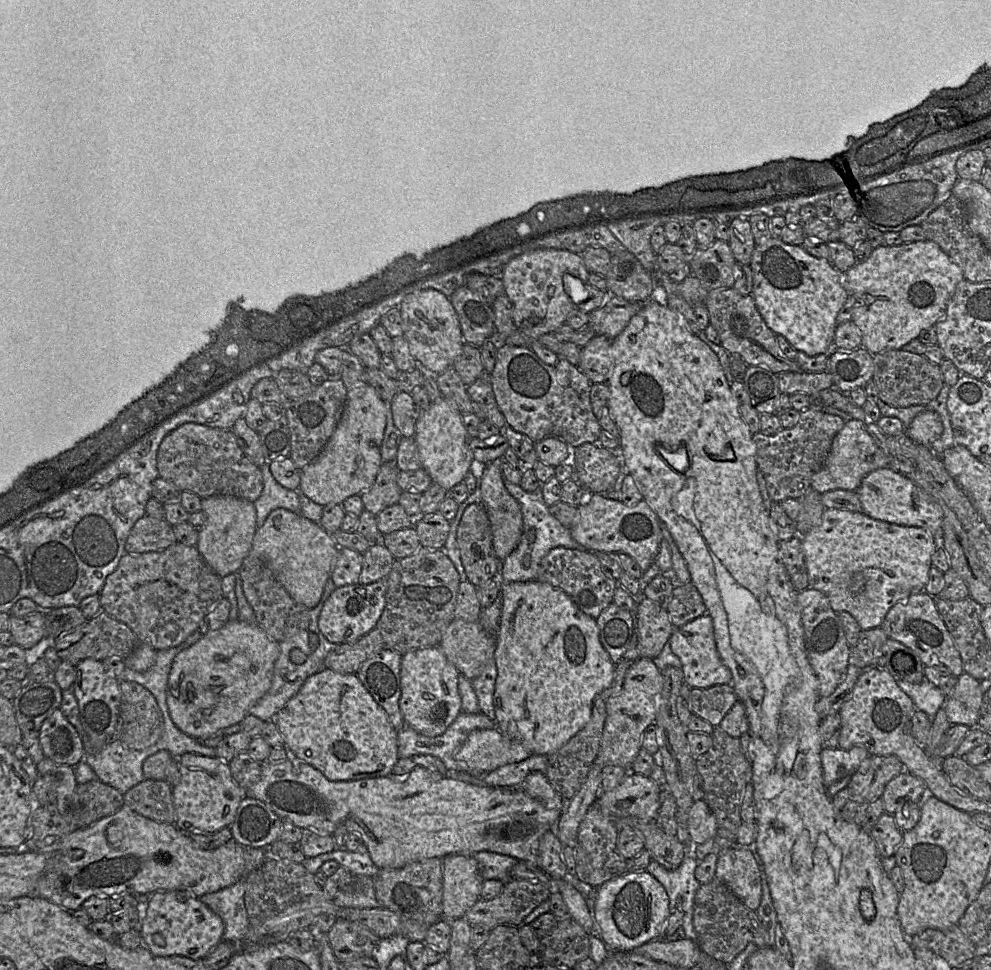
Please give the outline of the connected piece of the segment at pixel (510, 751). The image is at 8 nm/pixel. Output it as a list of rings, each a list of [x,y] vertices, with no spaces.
[[[493,728],[470,732],[456,753],[455,759],[460,771],[472,776],[481,776],[506,764],[525,760],[532,755],[520,743]]]

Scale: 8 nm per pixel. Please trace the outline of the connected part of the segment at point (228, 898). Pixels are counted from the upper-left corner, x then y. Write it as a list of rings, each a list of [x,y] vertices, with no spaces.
[[[240,879],[219,891],[205,894],[199,899],[217,914],[224,923],[223,941],[247,941],[249,919],[244,902],[245,881]]]

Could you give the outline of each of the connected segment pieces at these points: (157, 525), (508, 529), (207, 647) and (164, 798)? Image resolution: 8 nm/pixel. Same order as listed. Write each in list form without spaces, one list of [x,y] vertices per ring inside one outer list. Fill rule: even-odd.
[[[145,515],[132,527],[126,541],[128,554],[163,551],[177,543],[174,527],[165,519]]]
[[[495,459],[486,464],[480,481],[481,503],[484,505],[492,531],[492,544],[495,555],[503,561],[518,546],[523,533],[523,516],[518,501],[507,491],[503,482],[501,462]]]
[[[229,620],[222,628],[210,631],[199,641],[181,651],[174,659],[168,680],[167,705],[171,719],[185,734],[199,741],[220,733],[223,729],[241,723],[248,715],[249,709],[270,689],[273,679],[274,664],[280,655],[279,643],[272,640],[256,623]]]
[[[145,779],[124,794],[124,805],[159,823],[175,824],[172,786],[166,780]]]

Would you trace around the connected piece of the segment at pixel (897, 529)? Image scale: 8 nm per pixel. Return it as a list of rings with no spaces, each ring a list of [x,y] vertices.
[[[826,508],[818,526],[802,537],[809,587],[824,593],[835,612],[850,613],[862,630],[878,628],[888,611],[910,595],[923,592],[938,539],[922,527],[903,526],[874,519],[864,512]]]

